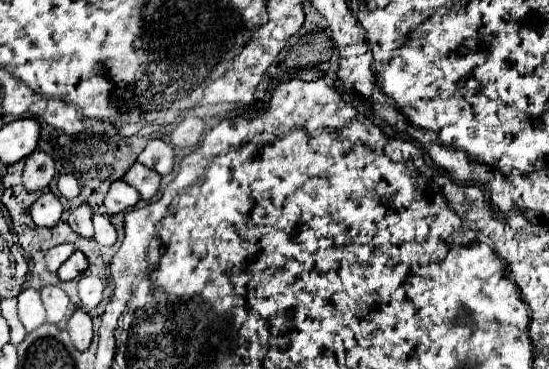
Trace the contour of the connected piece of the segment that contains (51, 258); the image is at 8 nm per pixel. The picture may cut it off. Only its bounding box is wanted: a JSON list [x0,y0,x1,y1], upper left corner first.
[46,244,76,272]

